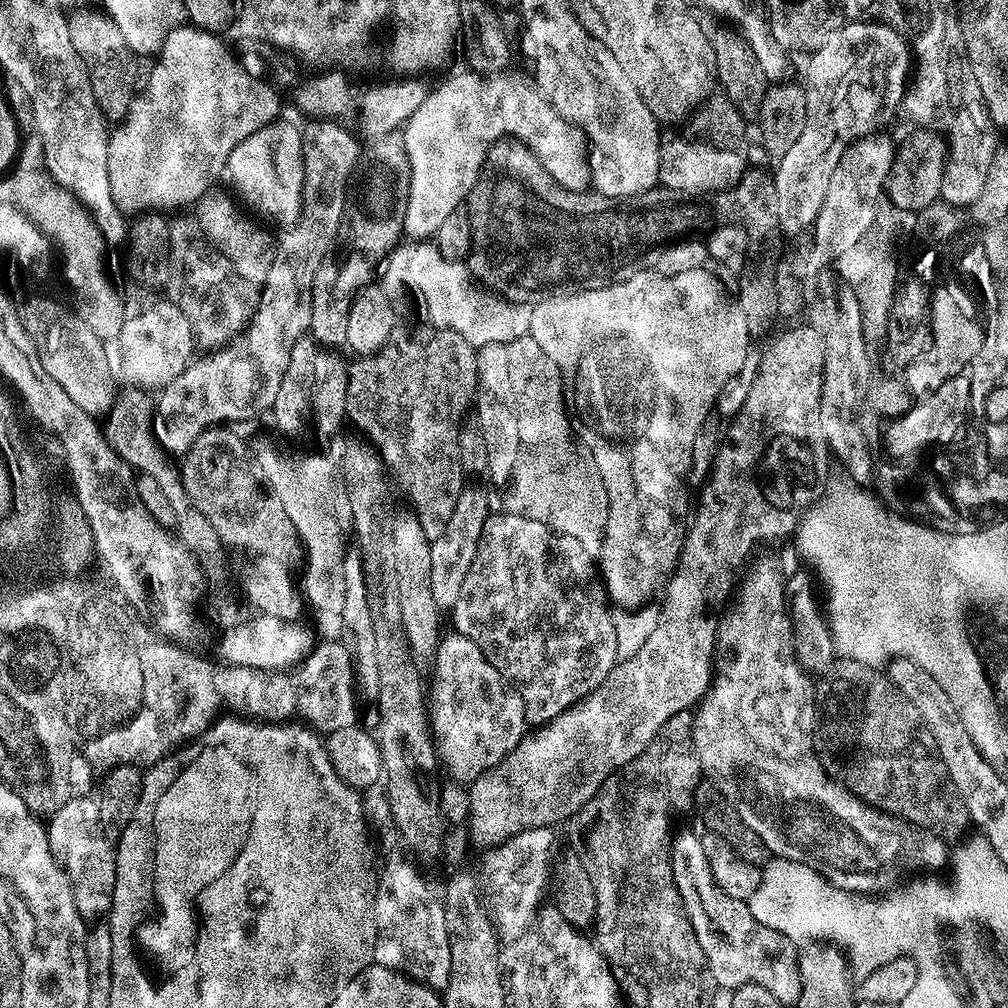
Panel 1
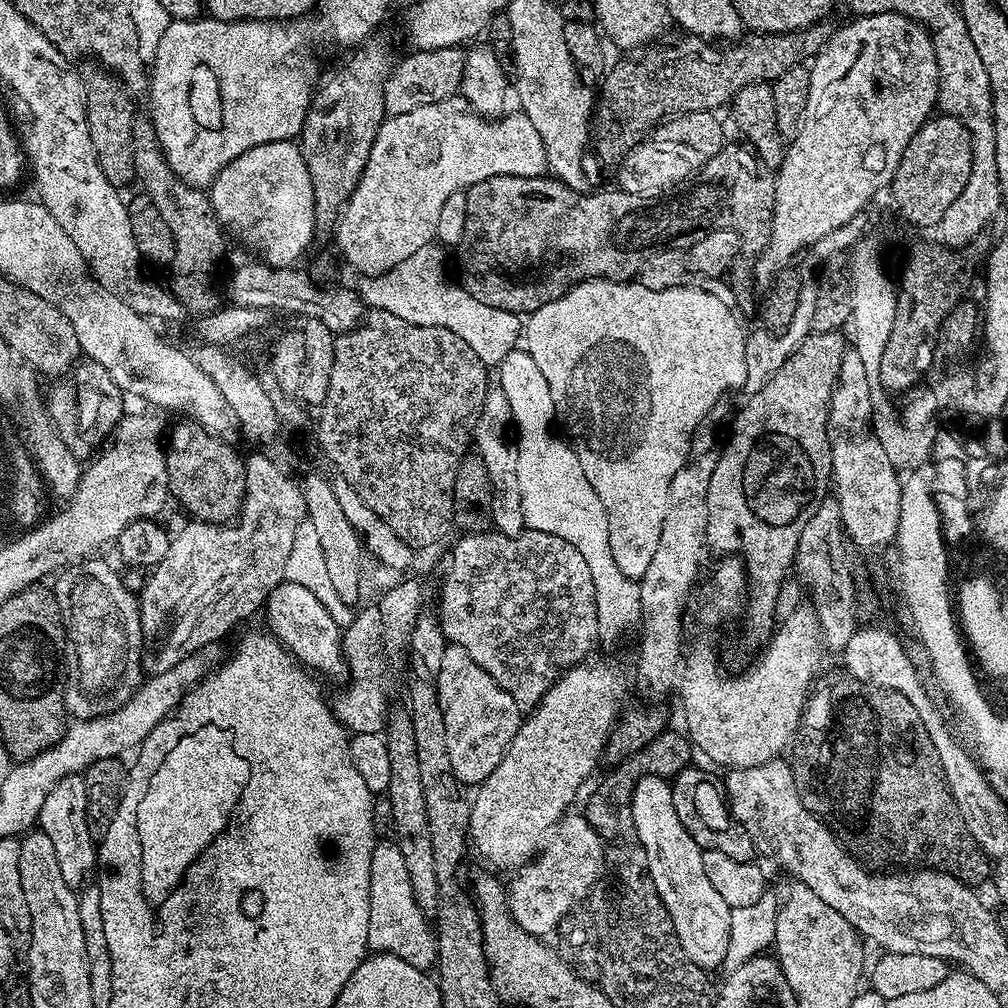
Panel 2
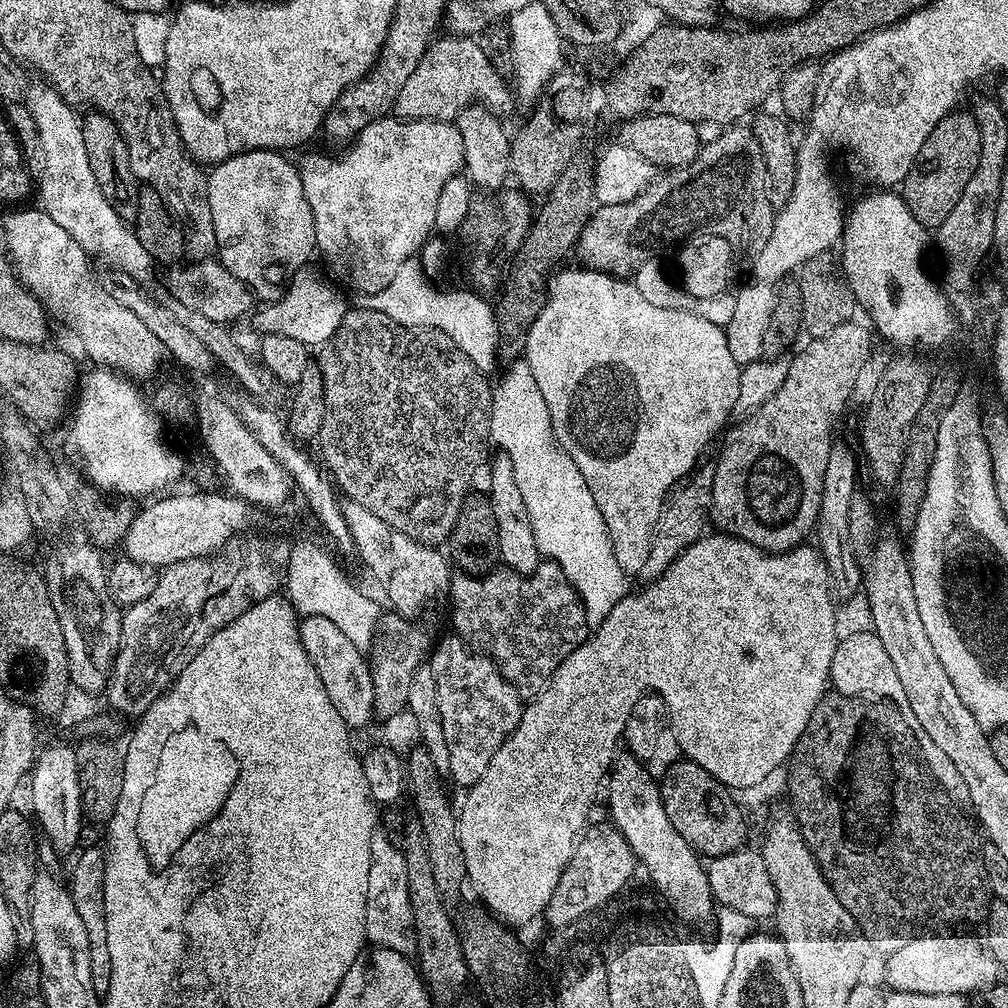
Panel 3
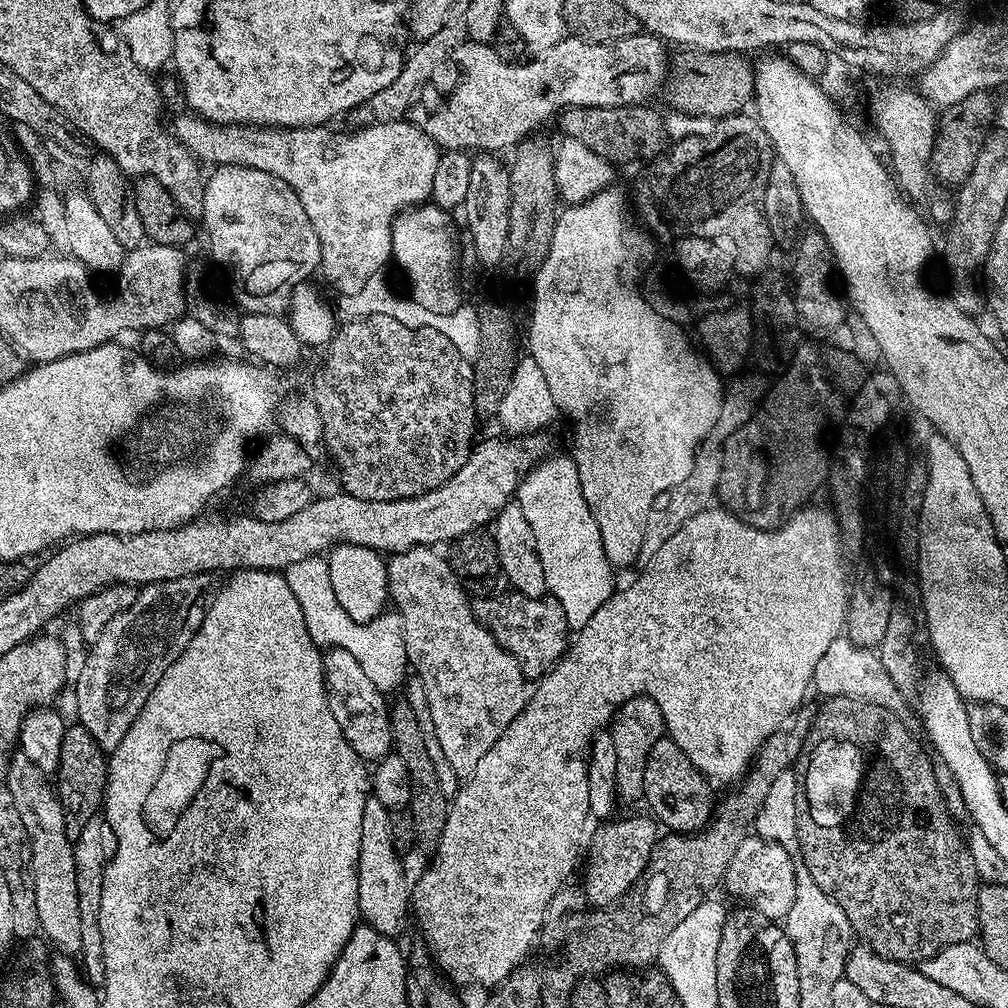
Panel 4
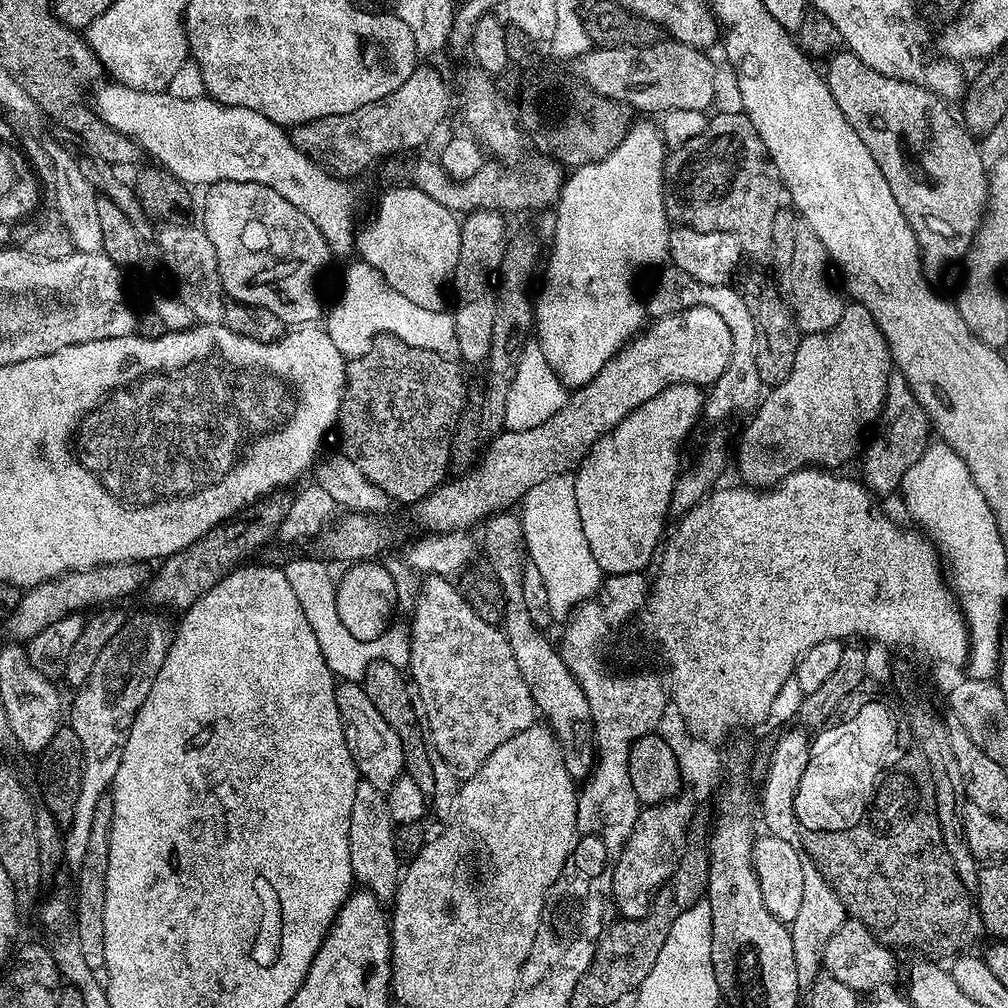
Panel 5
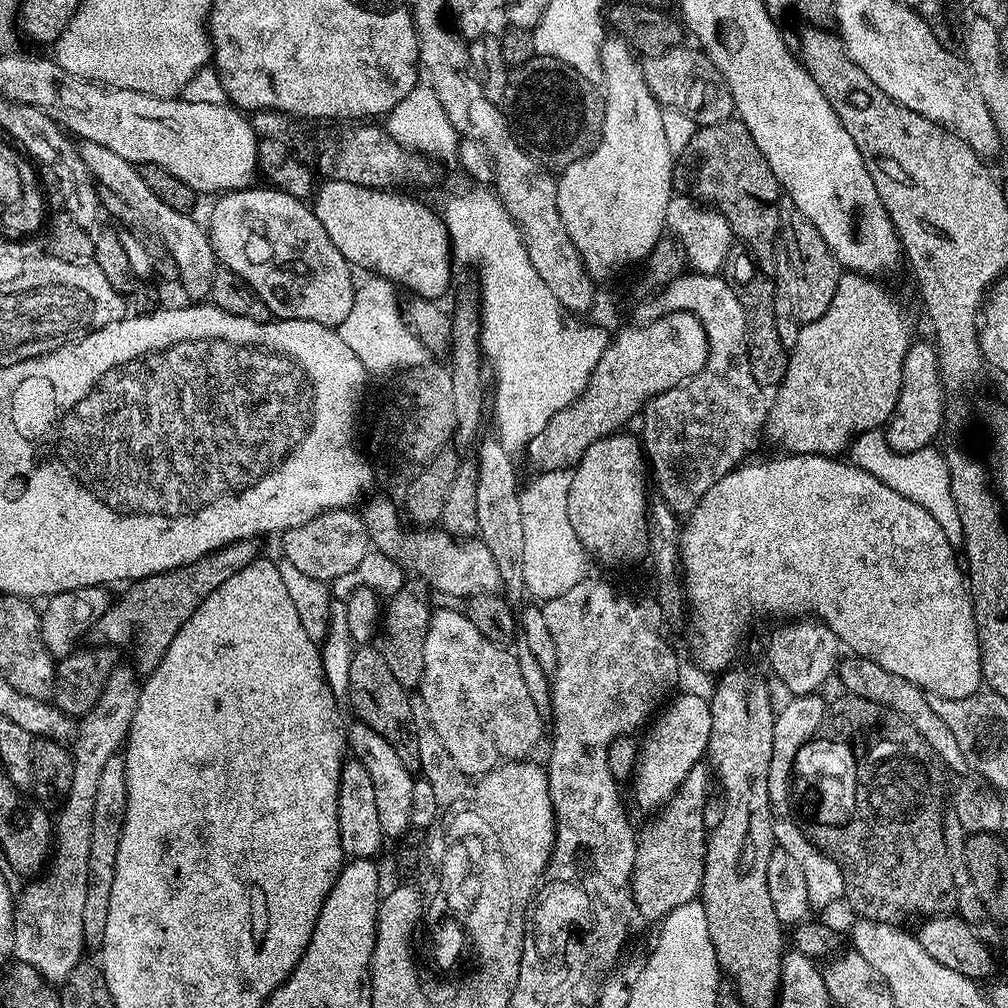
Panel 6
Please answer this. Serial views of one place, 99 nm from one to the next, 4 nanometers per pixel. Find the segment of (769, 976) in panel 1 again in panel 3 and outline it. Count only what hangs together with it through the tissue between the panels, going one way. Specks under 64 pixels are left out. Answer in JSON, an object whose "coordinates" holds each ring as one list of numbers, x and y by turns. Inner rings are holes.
{"coordinates":[[617,751,606,778,609,819,626,838,643,871,652,880,653,889,664,895,665,902,678,919,692,924,714,908,708,874,701,857,689,846,686,838,674,830,670,818,666,818,659,783,654,778,652,780,644,768,645,765,631,752]]}

